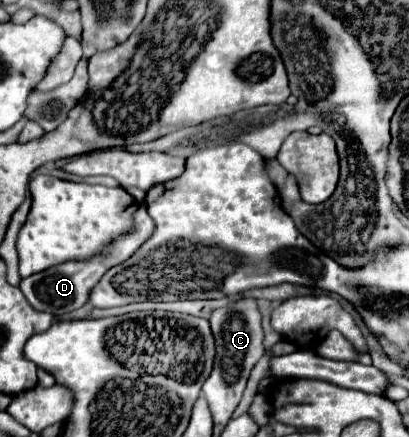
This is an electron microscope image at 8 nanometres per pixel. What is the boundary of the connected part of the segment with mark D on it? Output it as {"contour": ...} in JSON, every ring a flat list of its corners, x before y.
{"contour":[[139,205,135,215,133,215,133,231,119,235,117,239,113,239,103,253,87,259,87,261,67,261,67,263,59,263,57,267,49,267,43,273,35,273,27,279,21,281,21,291,27,297,27,301,31,303,31,307,35,307,37,311,45,311,51,313,55,317,61,317,65,313,71,313,79,307,83,307,89,301,89,293,91,289,99,283,99,279,105,275,107,269,111,269,113,265,119,265,123,261,127,261,143,243,147,237,151,237,155,225,145,209,145,205]]}

